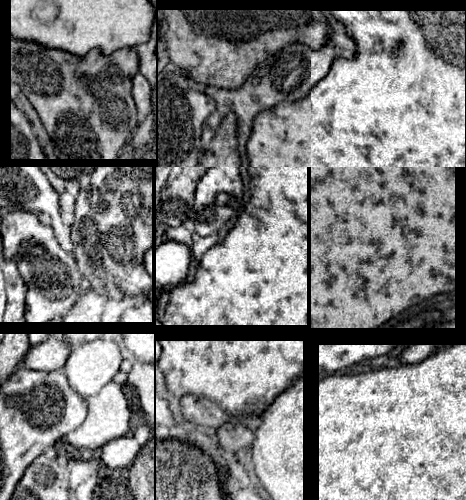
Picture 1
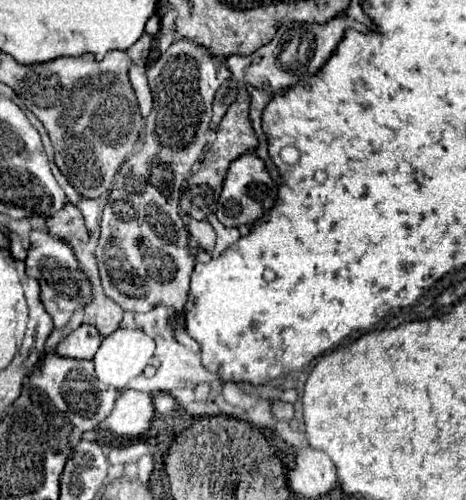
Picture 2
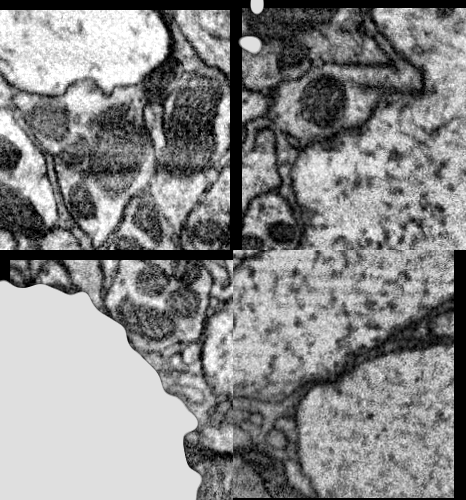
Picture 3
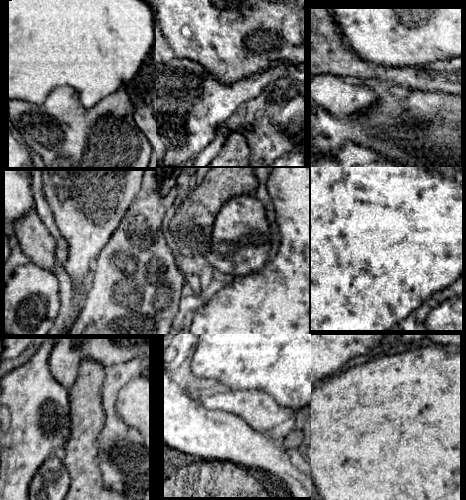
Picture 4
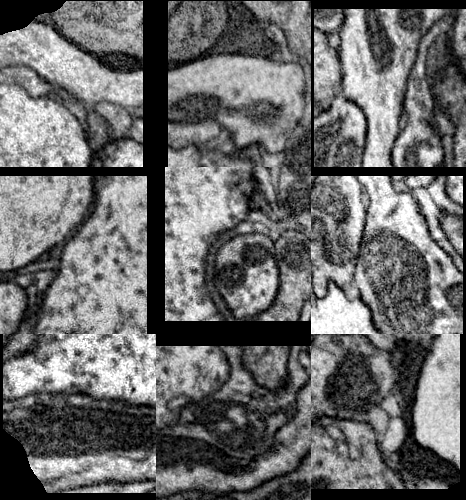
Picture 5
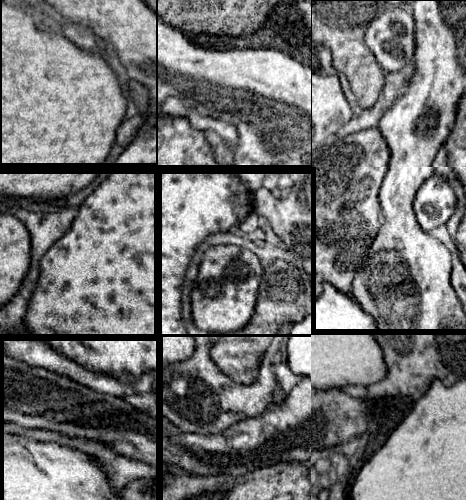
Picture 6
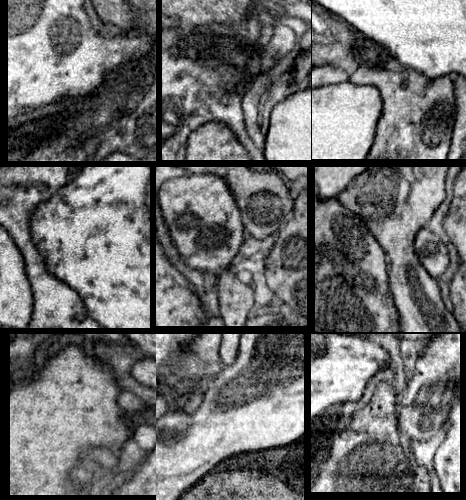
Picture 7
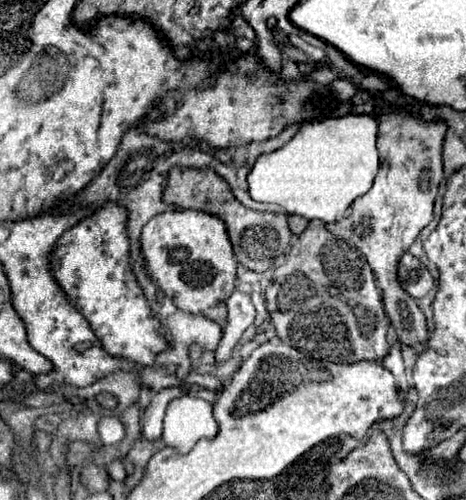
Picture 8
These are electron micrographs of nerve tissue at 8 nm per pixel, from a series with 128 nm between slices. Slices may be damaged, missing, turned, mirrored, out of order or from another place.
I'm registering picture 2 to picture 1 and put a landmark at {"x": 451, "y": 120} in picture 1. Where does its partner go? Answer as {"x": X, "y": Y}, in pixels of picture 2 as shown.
{"x": 459, "y": 74}

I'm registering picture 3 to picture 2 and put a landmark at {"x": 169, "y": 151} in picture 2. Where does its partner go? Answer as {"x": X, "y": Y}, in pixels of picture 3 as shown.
{"x": 172, "y": 185}

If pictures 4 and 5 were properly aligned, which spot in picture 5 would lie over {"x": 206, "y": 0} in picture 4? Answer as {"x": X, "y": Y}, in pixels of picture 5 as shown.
{"x": 360, "y": 477}

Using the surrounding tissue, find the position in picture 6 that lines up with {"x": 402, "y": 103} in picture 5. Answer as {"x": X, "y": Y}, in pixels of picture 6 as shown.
{"x": 435, "y": 146}

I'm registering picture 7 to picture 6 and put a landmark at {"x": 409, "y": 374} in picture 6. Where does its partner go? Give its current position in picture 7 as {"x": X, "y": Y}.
{"x": 387, "y": 91}

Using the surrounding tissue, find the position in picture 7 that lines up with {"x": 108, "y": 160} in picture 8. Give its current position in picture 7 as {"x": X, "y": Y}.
{"x": 123, "y": 131}

